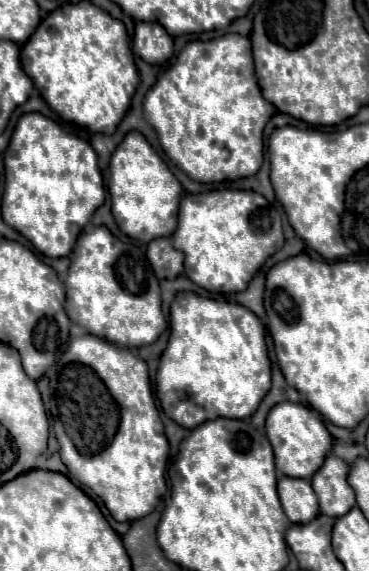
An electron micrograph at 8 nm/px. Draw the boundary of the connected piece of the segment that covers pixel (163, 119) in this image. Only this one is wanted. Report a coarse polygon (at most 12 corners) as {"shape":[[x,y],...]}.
{"shape":[[241,34],[189,42],[145,96],[195,182],[253,176],[275,108]]}

